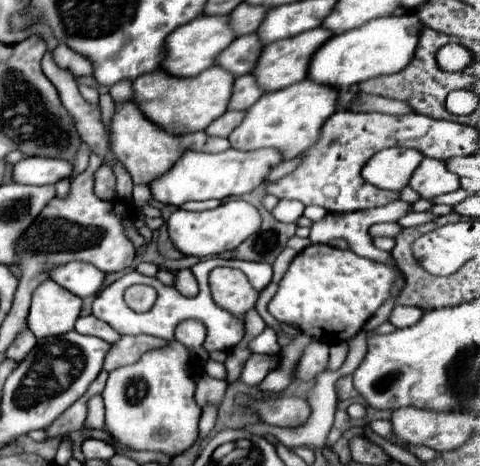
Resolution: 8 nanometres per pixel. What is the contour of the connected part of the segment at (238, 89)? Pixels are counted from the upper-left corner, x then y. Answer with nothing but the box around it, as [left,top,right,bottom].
[227,74,263,110]

